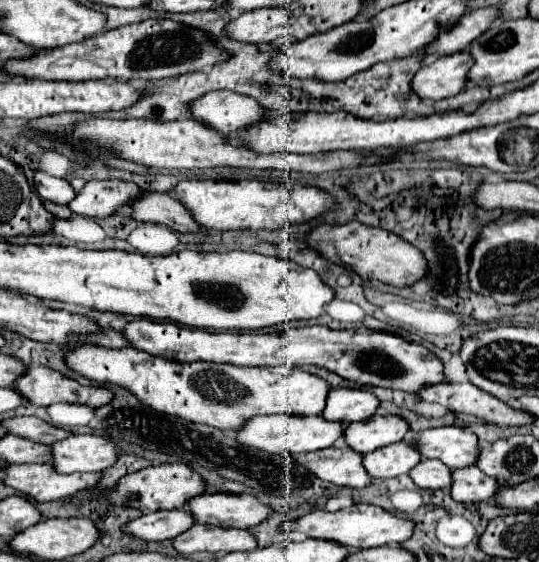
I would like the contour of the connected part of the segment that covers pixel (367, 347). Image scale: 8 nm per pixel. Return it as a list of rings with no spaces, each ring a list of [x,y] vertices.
[[[148,318],[132,320],[122,330],[130,346],[144,350],[152,356],[160,356],[176,362],[218,362],[234,366],[302,366],[314,364],[322,366],[338,376],[358,382],[360,386],[382,386],[396,388],[416,394],[420,388],[444,382],[442,362],[422,344],[408,342],[402,336],[354,328],[354,330],[330,330],[324,326],[308,326],[272,334],[240,334],[240,332],[220,332],[212,334],[198,328],[178,326],[174,322],[154,322]]]

